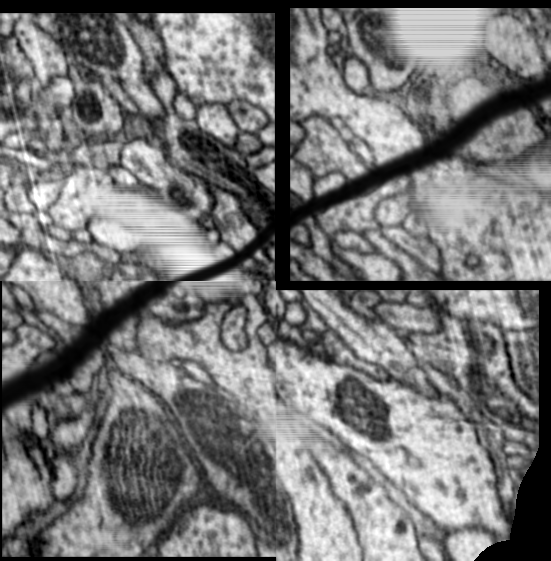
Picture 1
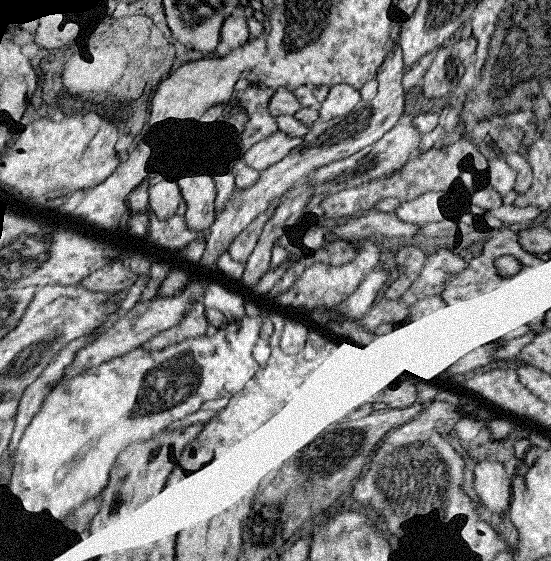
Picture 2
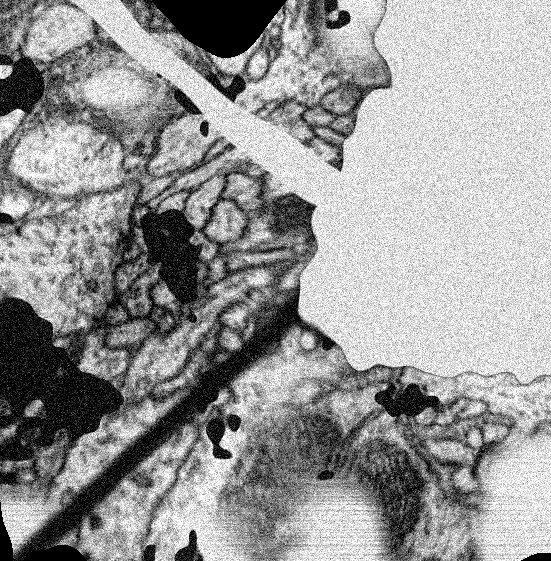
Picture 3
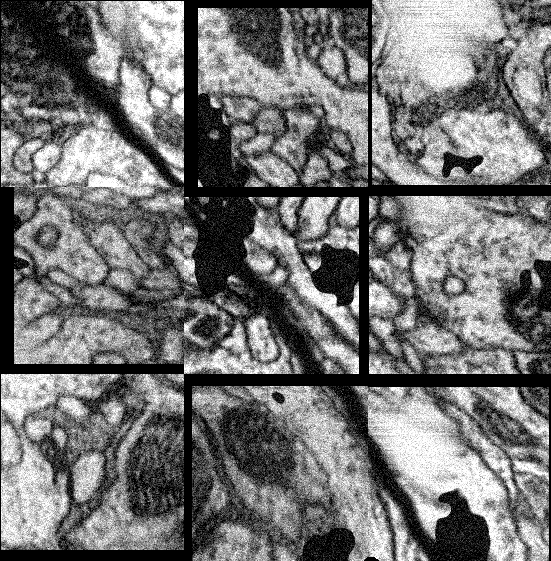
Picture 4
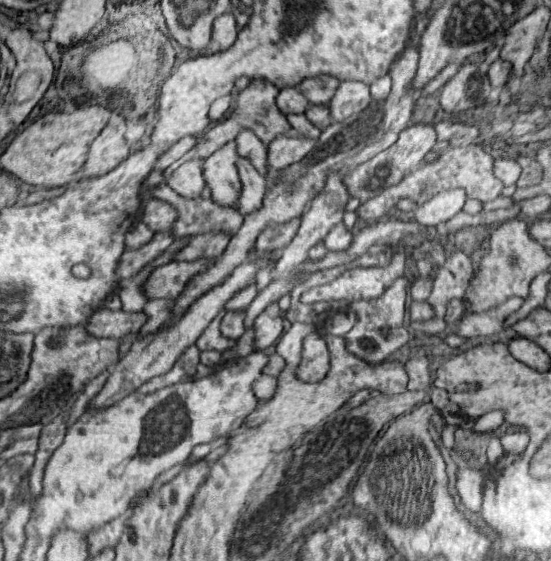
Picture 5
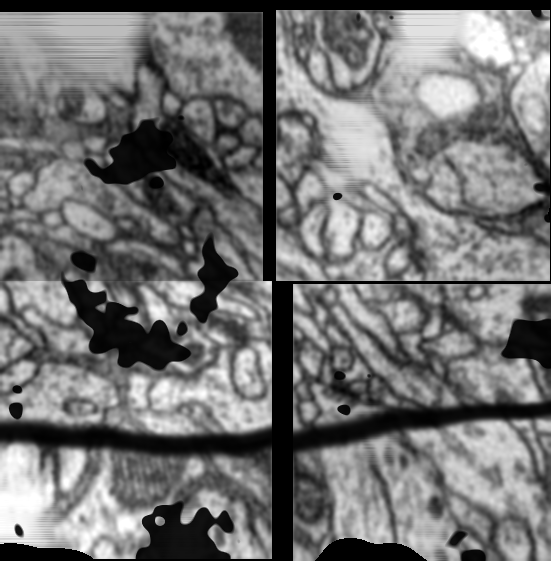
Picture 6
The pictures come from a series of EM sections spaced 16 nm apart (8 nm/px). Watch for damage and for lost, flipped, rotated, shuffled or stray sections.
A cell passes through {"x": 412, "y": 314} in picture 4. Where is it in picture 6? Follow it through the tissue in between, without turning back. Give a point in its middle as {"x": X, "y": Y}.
{"x": 433, "y": 326}

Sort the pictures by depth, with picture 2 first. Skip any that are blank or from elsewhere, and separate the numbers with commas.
2, 4, 6, 5, 1, 3

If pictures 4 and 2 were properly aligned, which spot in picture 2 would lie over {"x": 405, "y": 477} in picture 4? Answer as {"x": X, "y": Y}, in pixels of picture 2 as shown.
{"x": 120, "y": 419}

